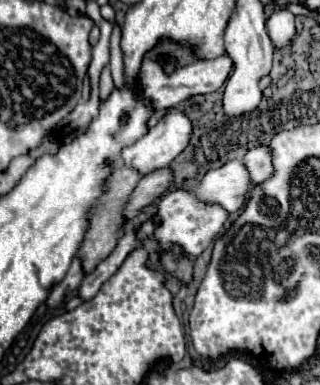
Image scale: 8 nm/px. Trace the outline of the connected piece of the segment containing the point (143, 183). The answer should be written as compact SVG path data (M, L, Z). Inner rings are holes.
M162 167L162 169L156 169L152 173L144 175L140 179L140 183L136 185L136 189L134 189L134 193L132 193L132 197L126 205L126 211L124 211L126 221L130 223L142 207L146 207L146 205L154 203L156 199L160 199L168 191L170 185L172 185L172 171L168 167Z

